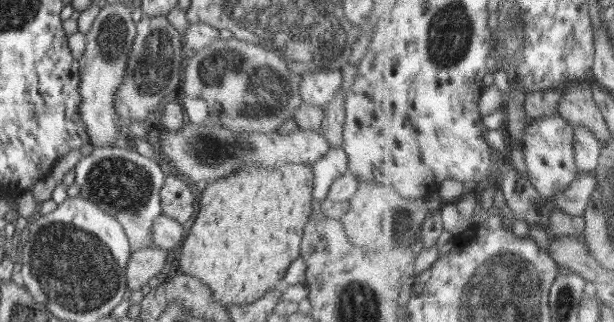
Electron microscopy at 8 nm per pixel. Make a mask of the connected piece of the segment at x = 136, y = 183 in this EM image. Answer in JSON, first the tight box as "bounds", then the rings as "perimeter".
{"bounds":[75,145,167,251],"perimeter":[[[117,145],[94,147],[90,155],[83,156],[75,165],[75,182],[80,185],[79,195],[107,211],[118,220],[118,223],[122,224],[133,251],[138,250],[139,247],[141,249],[156,247],[151,239],[151,231],[155,219],[161,214],[160,190],[166,174],[167,172],[150,158],[128,147],[119,148]]]}

